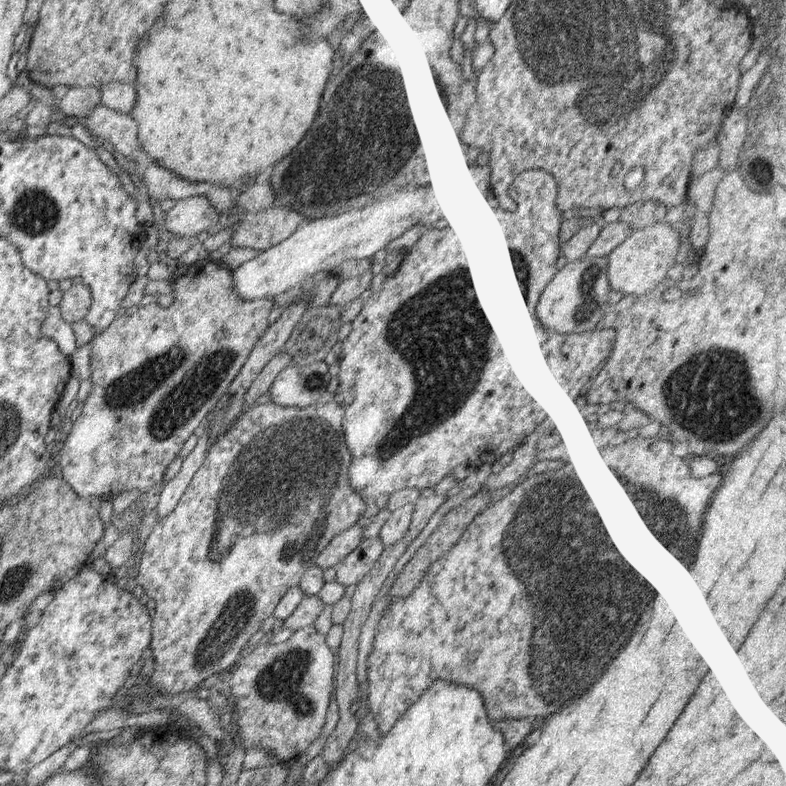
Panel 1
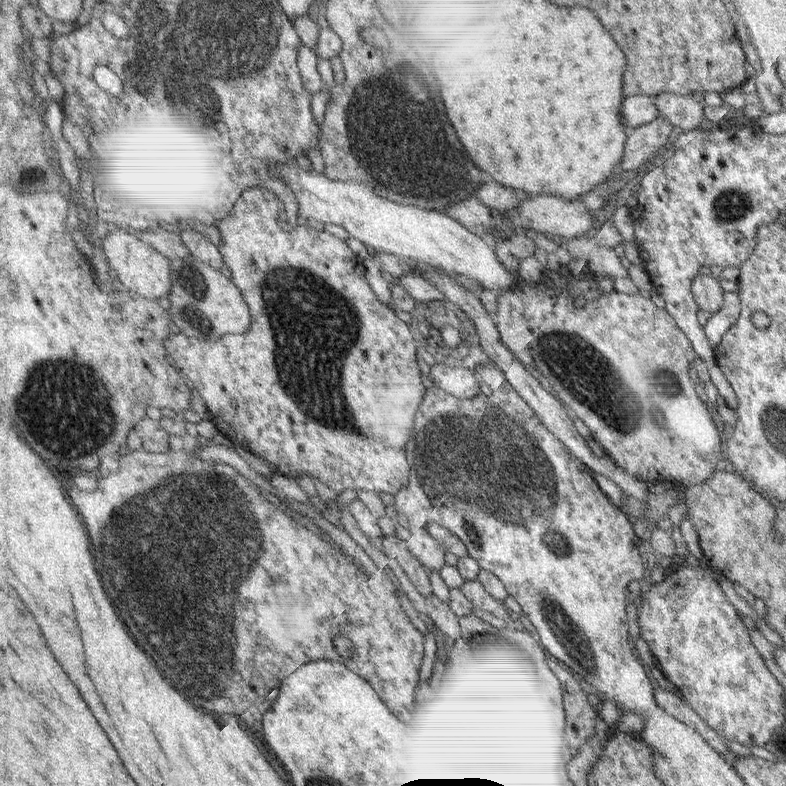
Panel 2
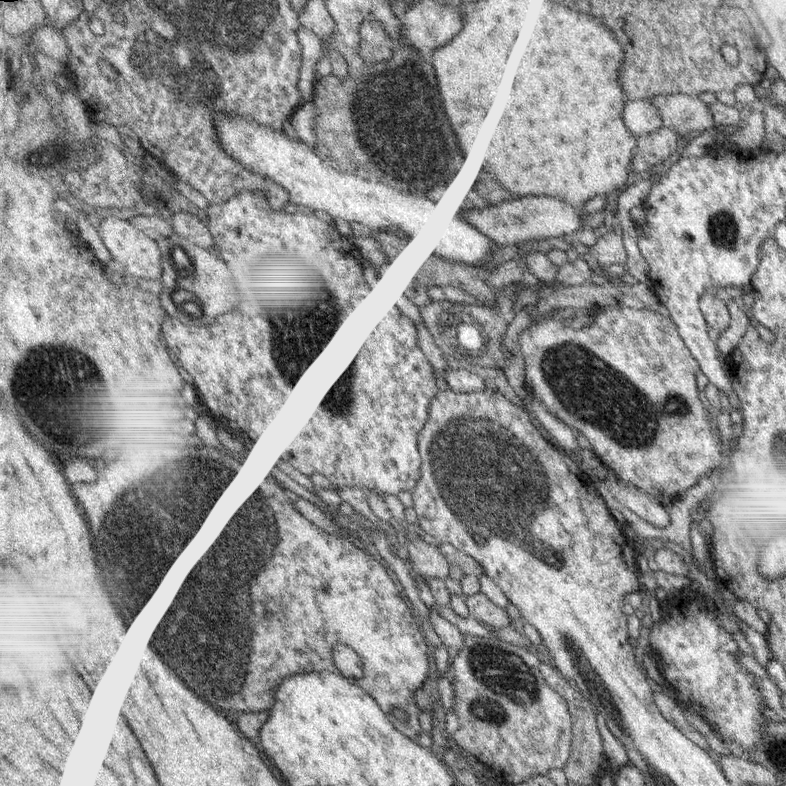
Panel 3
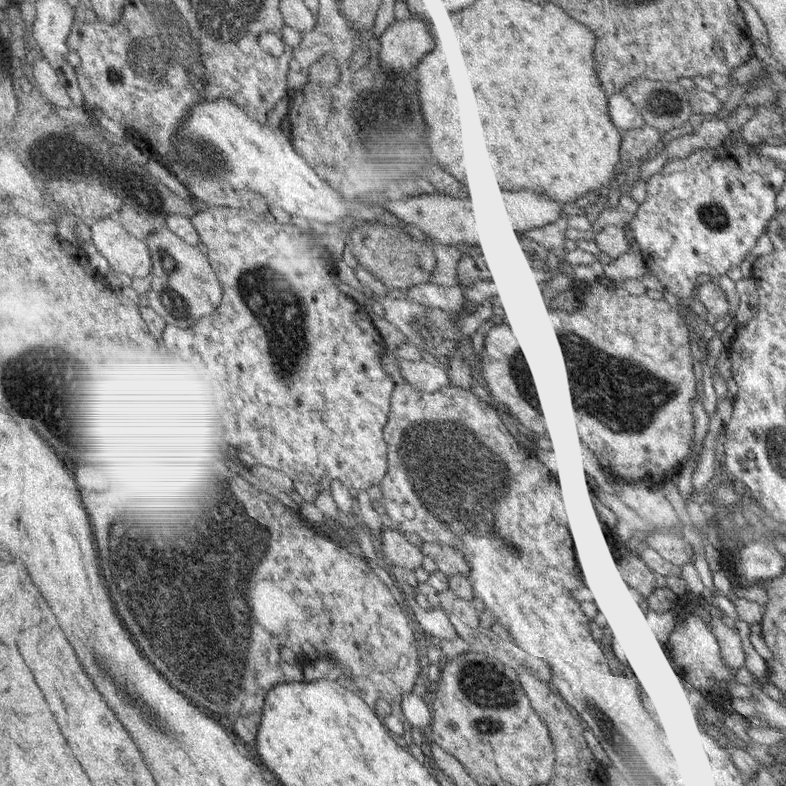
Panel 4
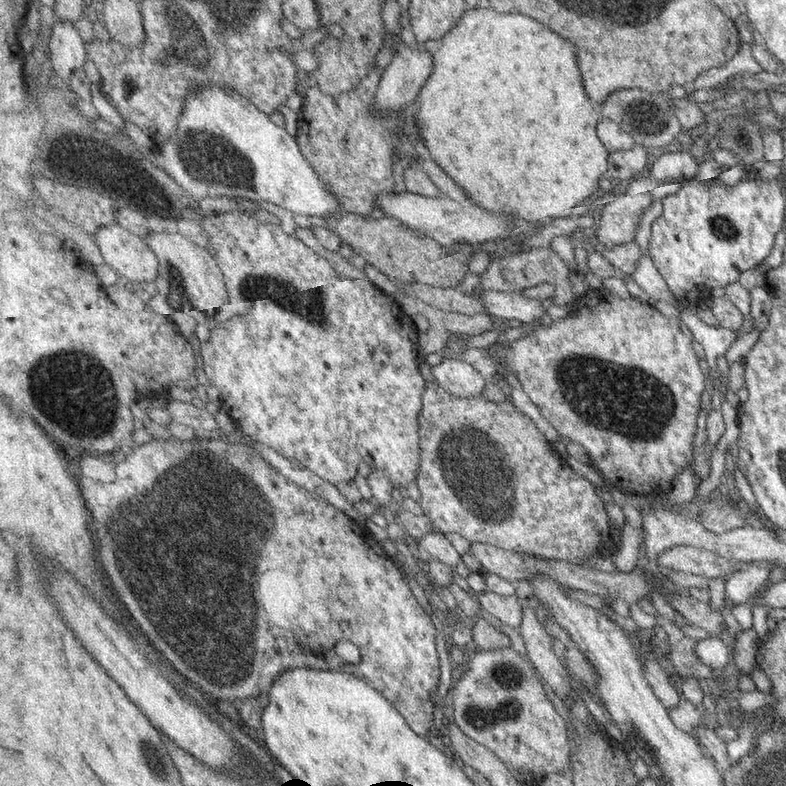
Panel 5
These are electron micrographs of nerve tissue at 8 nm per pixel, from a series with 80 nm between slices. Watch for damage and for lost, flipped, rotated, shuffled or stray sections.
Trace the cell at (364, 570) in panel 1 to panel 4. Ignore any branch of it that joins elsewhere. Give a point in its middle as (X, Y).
(394, 546)

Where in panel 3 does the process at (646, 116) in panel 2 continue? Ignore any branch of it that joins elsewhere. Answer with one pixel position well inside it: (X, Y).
(643, 117)

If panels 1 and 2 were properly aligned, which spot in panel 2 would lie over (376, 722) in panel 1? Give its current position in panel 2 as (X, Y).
(405, 708)

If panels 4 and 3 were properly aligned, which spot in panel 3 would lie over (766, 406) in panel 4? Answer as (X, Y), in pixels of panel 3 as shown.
(775, 425)

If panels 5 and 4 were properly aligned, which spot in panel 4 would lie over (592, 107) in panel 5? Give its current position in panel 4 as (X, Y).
(599, 97)

